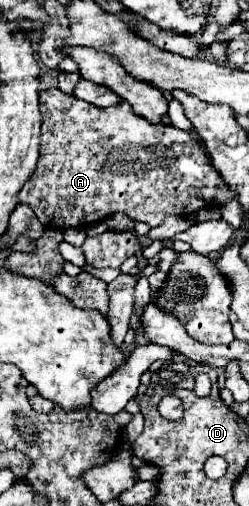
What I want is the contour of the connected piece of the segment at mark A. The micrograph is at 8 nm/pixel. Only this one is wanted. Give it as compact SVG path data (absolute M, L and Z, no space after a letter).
M49 88L49 90L43 90L41 92L41 116L43 116L43 126L41 126L41 158L39 158L39 164L37 164L37 170L33 172L33 176L25 182L25 186L21 188L19 192L19 202L21 204L27 204L37 220L43 224L43 226L49 226L49 228L57 228L57 230L67 230L71 226L81 226L81 228L87 228L87 226L93 226L101 220L105 220L107 216L115 214L115 212L125 212L131 220L135 222L145 222L149 224L151 228L159 226L167 216L171 214L177 214L177 216L191 216L193 212L201 210L201 208L207 208L207 206L221 206L223 202L227 200L233 200L233 192L227 188L227 184L221 180L221 174L209 164L209 158L205 156L205 152L201 150L201 146L197 144L195 136L185 132L185 130L179 130L179 128L173 128L173 126L163 126L163 124L153 124L137 114L133 114L133 110L129 108L129 104L125 104L125 100L121 100L117 106L111 106L111 108L97 108L89 102L81 102L77 100L75 96L69 96L65 92L61 92L59 88Z

